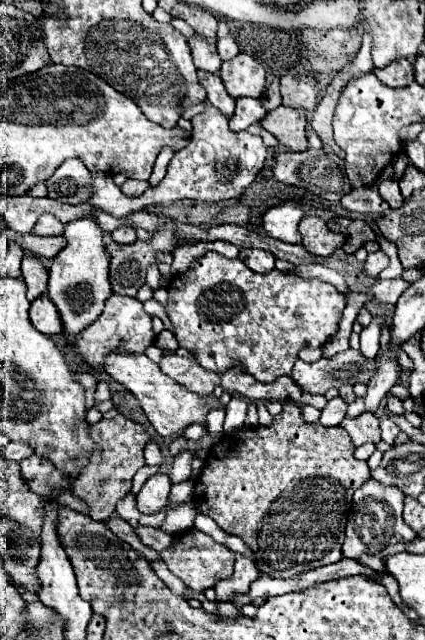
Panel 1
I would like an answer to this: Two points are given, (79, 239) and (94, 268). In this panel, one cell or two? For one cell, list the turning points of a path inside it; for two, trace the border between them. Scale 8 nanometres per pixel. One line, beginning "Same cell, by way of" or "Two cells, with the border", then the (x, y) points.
Same cell, by way of (95, 252)

